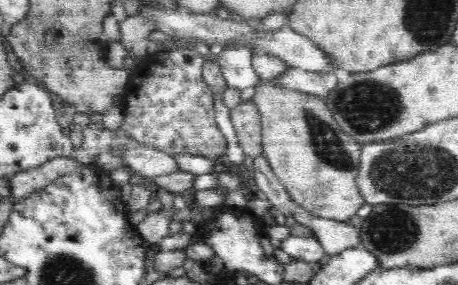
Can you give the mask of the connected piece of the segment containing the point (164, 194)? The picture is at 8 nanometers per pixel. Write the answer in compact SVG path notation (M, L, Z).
M158 189L157 197L162 203L162 208L158 212L150 213L136 227L141 238L148 242L150 246L159 243L162 238L168 236L168 227L173 217L173 205L175 193Z

